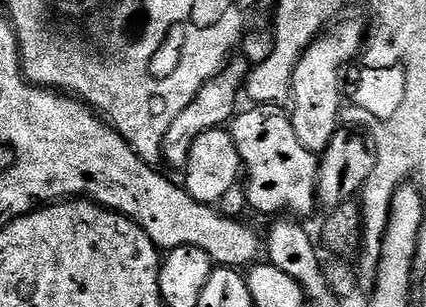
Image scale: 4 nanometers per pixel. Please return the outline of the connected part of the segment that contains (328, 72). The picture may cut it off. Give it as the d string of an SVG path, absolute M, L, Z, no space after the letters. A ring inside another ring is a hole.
M341 22L330 25L317 35L305 53L301 55L292 74L293 110L291 121L299 144L314 152L324 152L329 146L337 126L337 113L341 110L341 69L356 59L363 50L363 34L357 22Z

